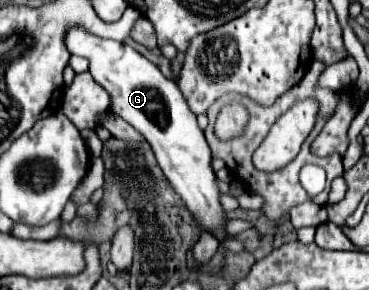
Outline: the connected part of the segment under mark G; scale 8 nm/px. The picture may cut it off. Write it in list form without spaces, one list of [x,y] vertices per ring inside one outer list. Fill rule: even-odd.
[[[81,25],[67,29],[65,47],[71,55],[79,55],[89,61],[89,73],[111,97],[111,111],[123,117],[149,141],[167,181],[173,185],[175,193],[179,193],[185,205],[195,213],[201,225],[205,225],[207,231],[211,231],[219,241],[227,241],[229,251],[243,251],[241,241],[229,239],[223,233],[225,215],[219,203],[221,191],[211,169],[211,149],[175,81],[167,79],[131,45],[97,37],[81,29]]]

